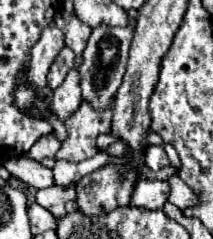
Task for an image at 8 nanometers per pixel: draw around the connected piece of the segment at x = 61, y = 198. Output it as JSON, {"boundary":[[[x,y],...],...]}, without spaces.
{"boundary":[[[54,185],[50,189],[38,191],[38,195],[36,195],[36,203],[42,205],[44,209],[48,209],[56,219],[60,219],[60,217],[66,215],[64,203],[68,199],[74,199],[74,185],[70,185],[68,189],[62,189],[62,187]]]}

